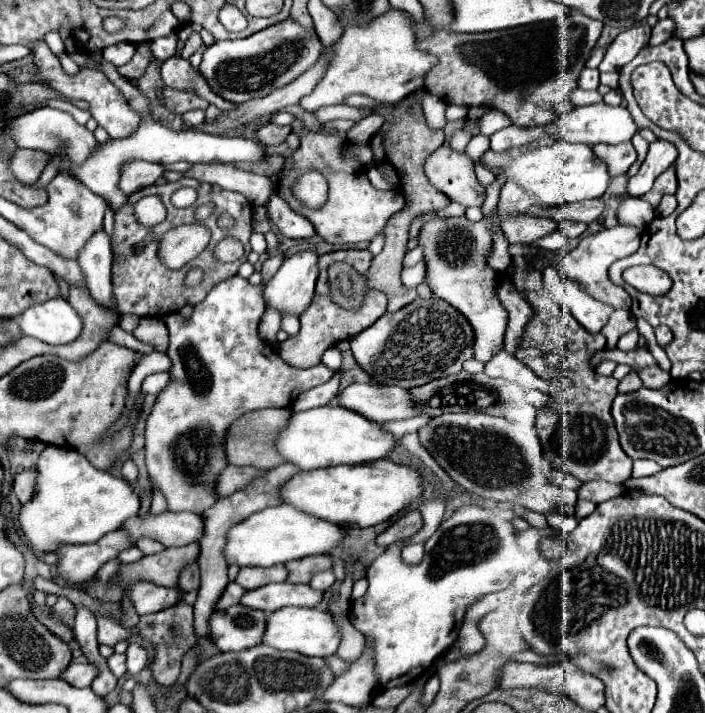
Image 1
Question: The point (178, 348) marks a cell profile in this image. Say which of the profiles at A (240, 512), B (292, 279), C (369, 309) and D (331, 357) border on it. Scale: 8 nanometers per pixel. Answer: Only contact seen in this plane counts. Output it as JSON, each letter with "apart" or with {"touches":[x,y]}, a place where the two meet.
{"A":{"touches":[210,506]},"B":{"touches":[268,282]},"C":{"touches":[289,363]},"D":{"touches":[327,367]}}

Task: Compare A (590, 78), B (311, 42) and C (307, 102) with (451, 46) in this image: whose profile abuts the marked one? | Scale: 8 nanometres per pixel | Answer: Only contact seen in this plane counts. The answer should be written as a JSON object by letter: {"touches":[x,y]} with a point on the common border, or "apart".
{"A":{"touches":[579,76]},"B":"apart","C":{"touches":[428,53]}}

